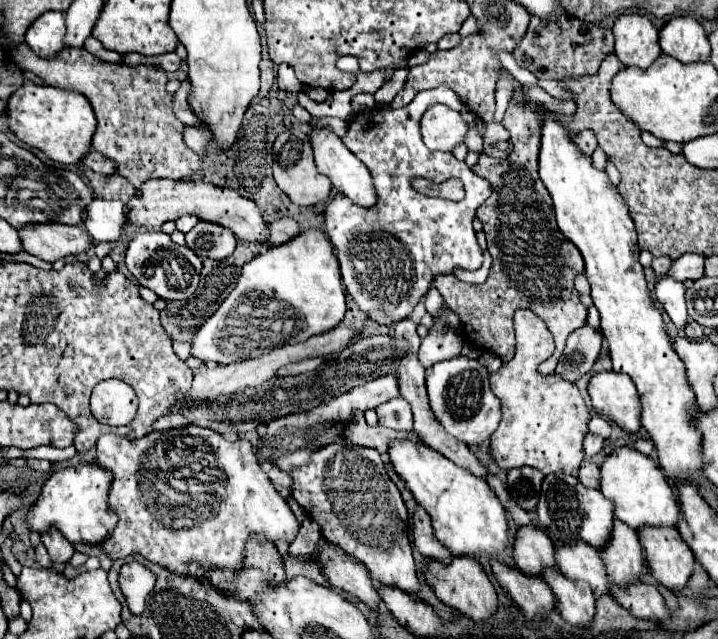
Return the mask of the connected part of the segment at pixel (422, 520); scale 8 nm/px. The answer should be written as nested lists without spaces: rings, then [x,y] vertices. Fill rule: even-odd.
[[[415,506],[415,512],[413,512],[413,544],[425,558],[439,560],[445,564],[451,562],[449,550],[445,550],[445,546],[437,542],[433,528],[431,528],[431,518],[421,506]]]

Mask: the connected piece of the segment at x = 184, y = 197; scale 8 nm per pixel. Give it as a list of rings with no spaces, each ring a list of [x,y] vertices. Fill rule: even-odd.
[[[153,180],[145,182],[141,190],[135,190],[133,198],[125,204],[125,214],[129,214],[129,222],[145,228],[157,228],[163,222],[177,220],[183,214],[195,214],[199,220],[213,222],[233,230],[233,234],[241,240],[263,244],[269,236],[269,230],[263,222],[263,216],[253,200],[243,198],[239,192],[231,188],[221,188],[209,182],[169,182],[169,180]]]

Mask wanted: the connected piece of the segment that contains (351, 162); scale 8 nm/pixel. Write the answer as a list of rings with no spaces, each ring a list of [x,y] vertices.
[[[311,126],[311,132],[309,132],[309,138],[311,138],[311,146],[313,146],[313,154],[315,154],[315,164],[317,168],[321,170],[321,174],[329,176],[331,184],[335,190],[343,192],[351,202],[359,204],[359,206],[375,206],[377,204],[377,196],[375,196],[375,188],[373,188],[373,182],[371,182],[371,174],[369,170],[365,168],[363,162],[359,162],[341,142],[341,138],[331,132],[329,128],[315,128]]]

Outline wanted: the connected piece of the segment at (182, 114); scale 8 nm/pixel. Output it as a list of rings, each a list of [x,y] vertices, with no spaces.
[[[185,80],[185,82],[181,82],[179,90],[177,90],[175,96],[173,96],[173,114],[175,114],[185,126],[195,126],[195,124],[203,126],[203,124],[199,122],[199,118],[189,110],[187,94],[189,94],[189,82]]]

